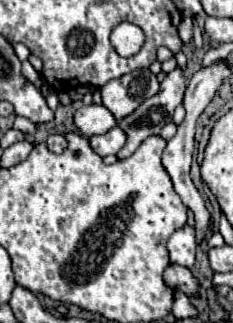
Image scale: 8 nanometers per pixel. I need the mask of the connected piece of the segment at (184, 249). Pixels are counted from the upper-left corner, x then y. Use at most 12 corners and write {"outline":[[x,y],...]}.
{"outline":[[184,225],[168,241],[172,263],[192,269],[194,227]]}

